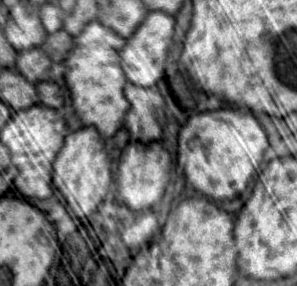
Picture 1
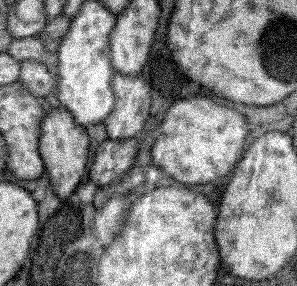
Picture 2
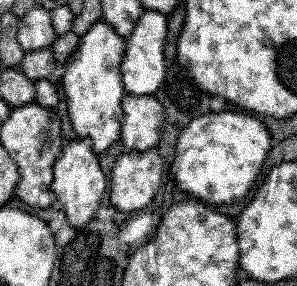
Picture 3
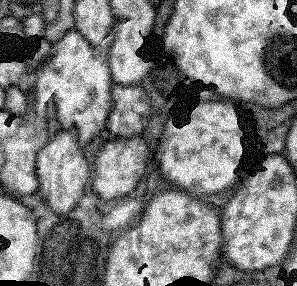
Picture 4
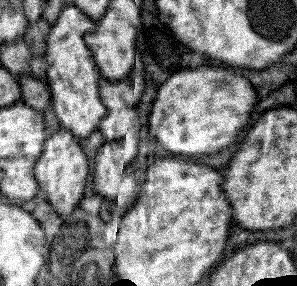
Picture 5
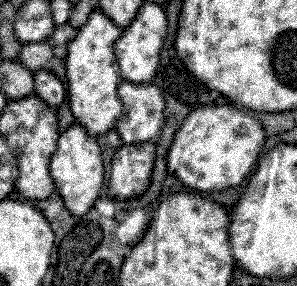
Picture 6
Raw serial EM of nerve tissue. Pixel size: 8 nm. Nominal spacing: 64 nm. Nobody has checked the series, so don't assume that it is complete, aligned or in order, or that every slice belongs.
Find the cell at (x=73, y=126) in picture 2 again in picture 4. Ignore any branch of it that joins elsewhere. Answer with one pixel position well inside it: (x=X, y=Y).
(x=63, y=171)

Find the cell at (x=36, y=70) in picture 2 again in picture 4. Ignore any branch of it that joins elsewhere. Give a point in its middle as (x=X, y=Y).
(x=17, y=102)

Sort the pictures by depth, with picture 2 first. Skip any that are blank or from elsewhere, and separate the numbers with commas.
2, 6, 5, 1, 3, 4

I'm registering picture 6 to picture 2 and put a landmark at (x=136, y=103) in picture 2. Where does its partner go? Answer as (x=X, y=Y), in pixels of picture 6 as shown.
(x=147, y=104)

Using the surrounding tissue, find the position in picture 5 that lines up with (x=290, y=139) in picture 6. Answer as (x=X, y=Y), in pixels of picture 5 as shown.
(x=281, y=95)

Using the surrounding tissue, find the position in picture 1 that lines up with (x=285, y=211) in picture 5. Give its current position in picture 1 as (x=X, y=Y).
(x=286, y=261)

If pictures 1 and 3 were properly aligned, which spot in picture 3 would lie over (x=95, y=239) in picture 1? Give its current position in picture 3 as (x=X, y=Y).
(x=93, y=242)

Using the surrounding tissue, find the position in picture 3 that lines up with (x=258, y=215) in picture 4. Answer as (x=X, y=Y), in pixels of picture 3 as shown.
(x=275, y=227)

